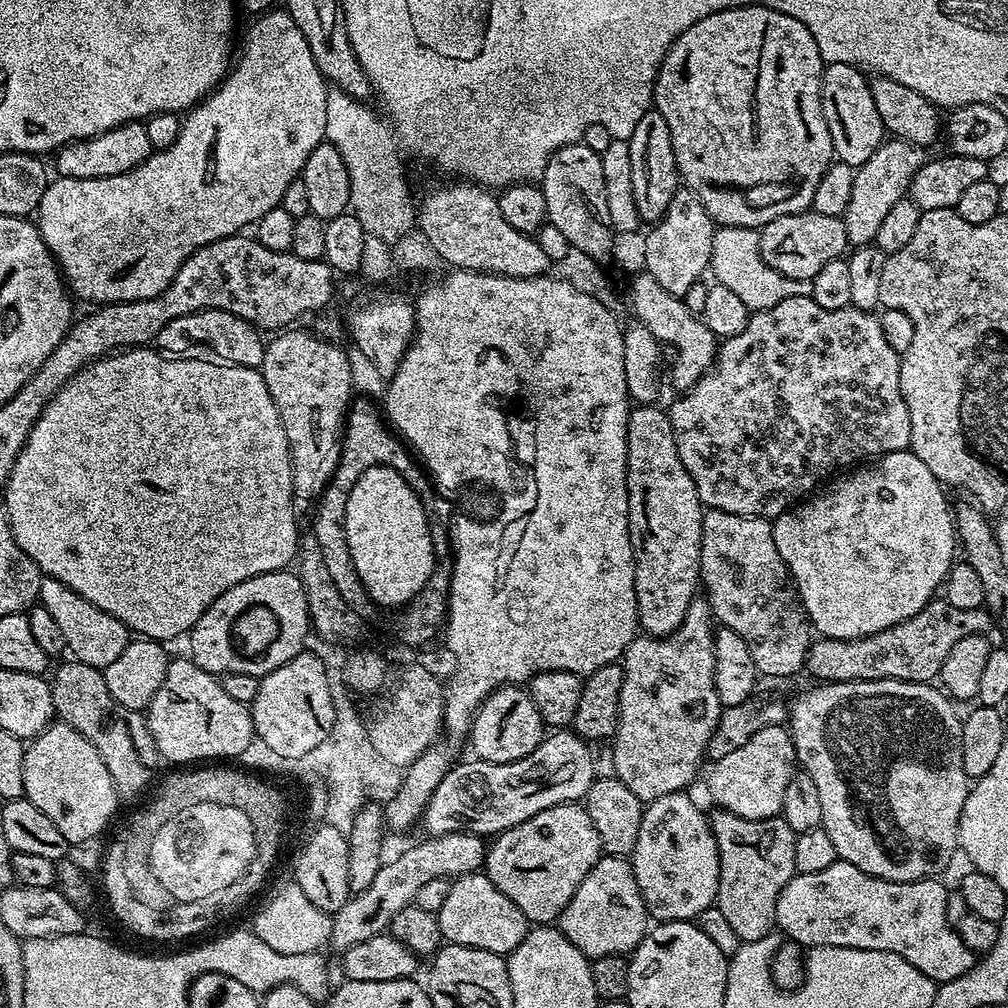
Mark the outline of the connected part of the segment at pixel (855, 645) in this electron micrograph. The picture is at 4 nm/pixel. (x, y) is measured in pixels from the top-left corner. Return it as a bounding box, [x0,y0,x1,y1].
[806,598,994,684]

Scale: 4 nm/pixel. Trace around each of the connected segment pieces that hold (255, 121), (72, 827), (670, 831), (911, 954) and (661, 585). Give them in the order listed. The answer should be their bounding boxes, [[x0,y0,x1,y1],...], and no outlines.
[[34,10,330,306],[24,722,118,846],[630,791,720,921],[776,859,977,985],[626,404,704,636]]

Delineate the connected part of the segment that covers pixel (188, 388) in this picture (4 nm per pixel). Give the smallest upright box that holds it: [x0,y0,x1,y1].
[2,346,298,642]

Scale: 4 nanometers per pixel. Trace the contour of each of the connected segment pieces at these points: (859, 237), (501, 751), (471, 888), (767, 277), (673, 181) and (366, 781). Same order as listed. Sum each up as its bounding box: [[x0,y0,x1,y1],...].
[[843,139,926,249],[470,684,546,764],[435,870,530,957],[710,227,812,310],[627,110,682,222],[239,688,398,834]]

